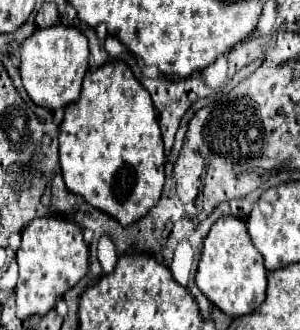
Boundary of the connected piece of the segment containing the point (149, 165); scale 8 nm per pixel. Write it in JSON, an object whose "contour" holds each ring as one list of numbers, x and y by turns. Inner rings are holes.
{"contour":[[121,59,87,71,81,97,65,107,65,119,59,129,59,163,63,181,71,193,85,197,89,205,115,217,121,225,129,225,141,219,149,209,159,203,165,183,165,153,157,113,153,101,149,99,149,93]]}

